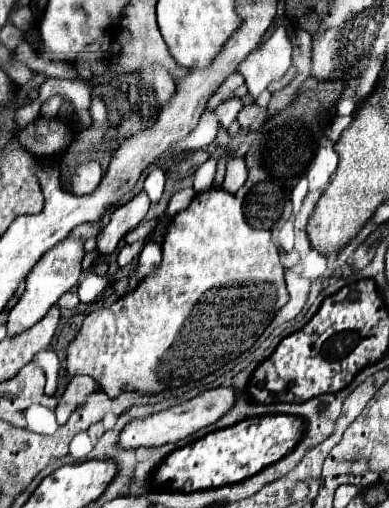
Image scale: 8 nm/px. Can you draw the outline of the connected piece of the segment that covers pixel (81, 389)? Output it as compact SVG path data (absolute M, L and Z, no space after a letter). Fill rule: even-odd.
M75 376L67 384L65 392L59 398L59 404L57 404L57 410L55 410L57 422L59 424L65 424L69 420L71 412L77 410L79 406L83 406L85 404L85 398L89 394L93 394L95 390L97 390L97 384L93 384L93 380L89 376Z

